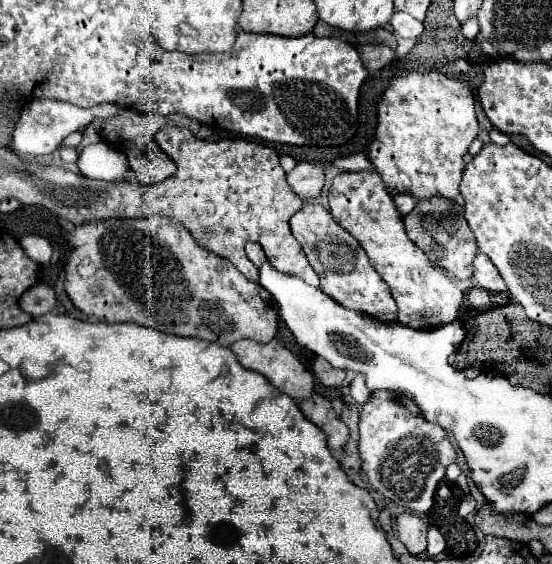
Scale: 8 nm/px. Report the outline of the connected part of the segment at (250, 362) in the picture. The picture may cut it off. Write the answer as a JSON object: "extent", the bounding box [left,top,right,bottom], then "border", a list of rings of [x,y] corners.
{"extent":[232,338,314,400],"border":[[[276,338],[268,344],[260,344],[256,340],[238,340],[236,344],[232,344],[232,352],[236,354],[238,362],[244,368],[260,372],[262,376],[272,380],[272,384],[276,388],[280,388],[284,394],[292,396],[294,400],[306,400],[308,396],[312,396],[312,386],[314,386],[312,372],[306,370],[304,364],[286,346],[282,346],[282,342],[278,342]]]}

